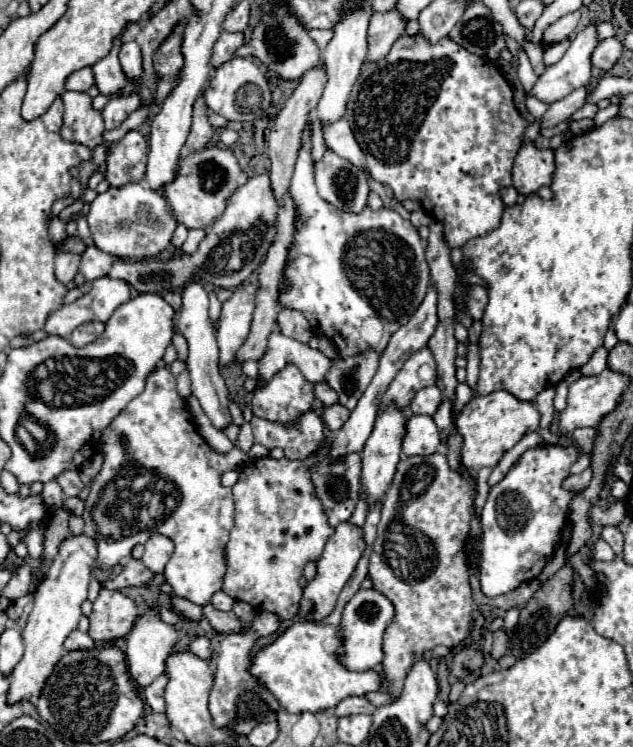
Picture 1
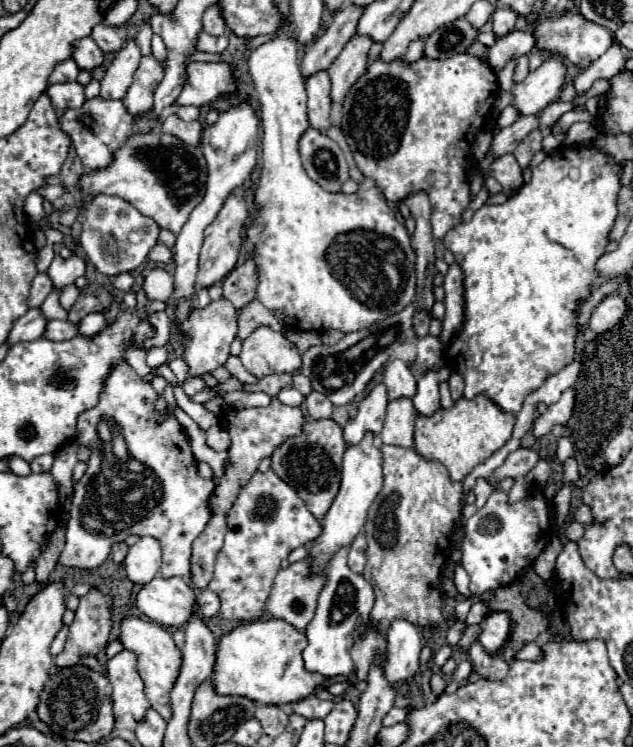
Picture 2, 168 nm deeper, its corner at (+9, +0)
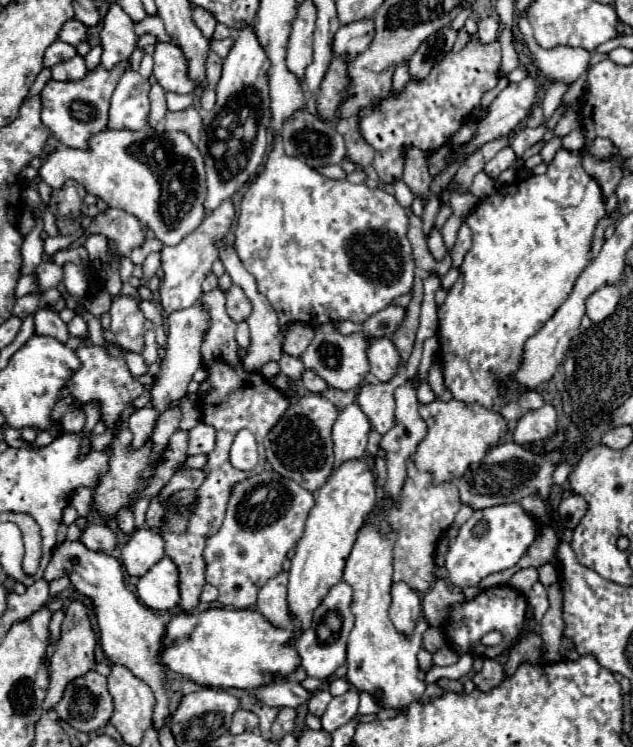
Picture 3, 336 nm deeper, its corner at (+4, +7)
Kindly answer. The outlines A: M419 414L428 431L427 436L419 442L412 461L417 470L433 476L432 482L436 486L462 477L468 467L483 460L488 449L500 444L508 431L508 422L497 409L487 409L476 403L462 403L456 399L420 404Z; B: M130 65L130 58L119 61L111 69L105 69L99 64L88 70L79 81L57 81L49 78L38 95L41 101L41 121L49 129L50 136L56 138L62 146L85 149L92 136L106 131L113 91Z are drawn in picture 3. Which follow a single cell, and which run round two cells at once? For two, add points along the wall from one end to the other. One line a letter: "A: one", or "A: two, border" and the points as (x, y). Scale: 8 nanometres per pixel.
A: one
B: one

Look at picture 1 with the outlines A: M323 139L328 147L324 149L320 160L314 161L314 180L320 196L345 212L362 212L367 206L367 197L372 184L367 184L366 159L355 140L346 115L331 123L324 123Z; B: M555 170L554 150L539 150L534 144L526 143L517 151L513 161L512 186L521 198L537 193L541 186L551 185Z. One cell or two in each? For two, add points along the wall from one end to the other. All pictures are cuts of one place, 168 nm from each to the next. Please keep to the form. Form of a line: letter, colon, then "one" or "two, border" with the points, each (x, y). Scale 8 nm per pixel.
A: two, border (327, 147), (347, 159), (366, 171)
B: one

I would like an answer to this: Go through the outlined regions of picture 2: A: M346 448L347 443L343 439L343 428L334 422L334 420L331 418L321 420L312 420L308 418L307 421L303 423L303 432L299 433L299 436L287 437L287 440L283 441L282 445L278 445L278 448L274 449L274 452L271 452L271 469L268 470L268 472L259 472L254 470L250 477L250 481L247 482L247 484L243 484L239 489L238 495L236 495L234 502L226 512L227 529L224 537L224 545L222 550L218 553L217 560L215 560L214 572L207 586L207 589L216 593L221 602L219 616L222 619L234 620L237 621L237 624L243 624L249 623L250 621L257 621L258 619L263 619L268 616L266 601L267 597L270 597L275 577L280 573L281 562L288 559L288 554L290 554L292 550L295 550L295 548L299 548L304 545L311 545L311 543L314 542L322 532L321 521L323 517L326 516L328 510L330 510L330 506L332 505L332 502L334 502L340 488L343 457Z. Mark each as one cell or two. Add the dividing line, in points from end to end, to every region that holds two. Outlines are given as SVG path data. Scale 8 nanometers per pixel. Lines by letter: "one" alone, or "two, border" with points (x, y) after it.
A: two, border (270, 469), (297, 493), (305, 507), (320, 521)

